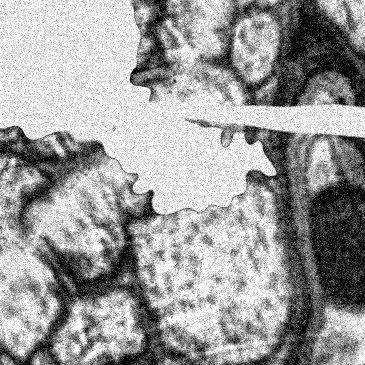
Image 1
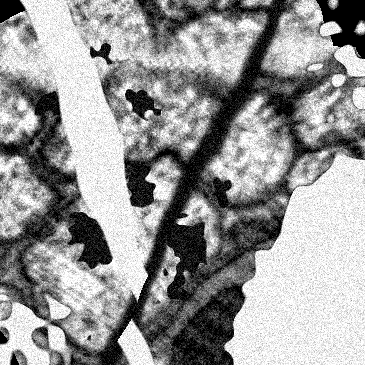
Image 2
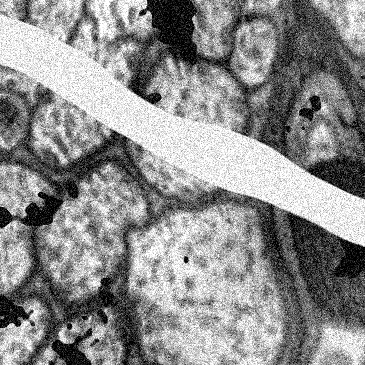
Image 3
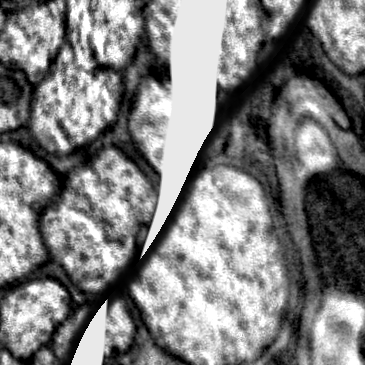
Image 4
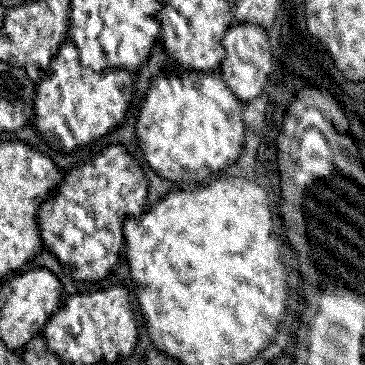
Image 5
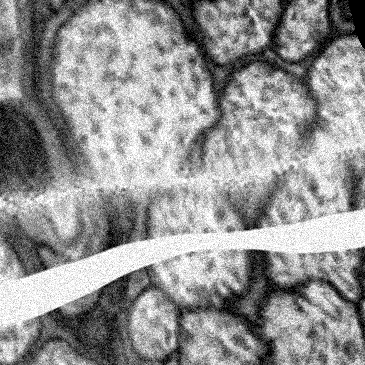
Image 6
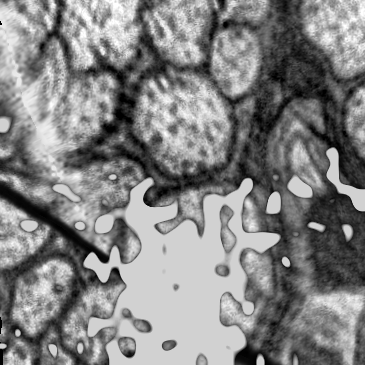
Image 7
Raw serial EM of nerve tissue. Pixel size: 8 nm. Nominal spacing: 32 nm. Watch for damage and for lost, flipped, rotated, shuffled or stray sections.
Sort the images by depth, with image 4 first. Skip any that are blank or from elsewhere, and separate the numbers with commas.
4, 5, 3, 2, 1, 6, 7

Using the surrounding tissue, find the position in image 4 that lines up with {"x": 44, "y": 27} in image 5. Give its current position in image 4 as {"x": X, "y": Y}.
{"x": 44, "y": 31}

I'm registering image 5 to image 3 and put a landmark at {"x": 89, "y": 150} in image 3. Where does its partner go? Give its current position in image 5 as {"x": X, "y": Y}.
{"x": 97, "y": 132}

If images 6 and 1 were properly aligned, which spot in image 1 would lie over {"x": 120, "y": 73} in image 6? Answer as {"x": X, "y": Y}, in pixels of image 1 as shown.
{"x": 225, "y": 286}

